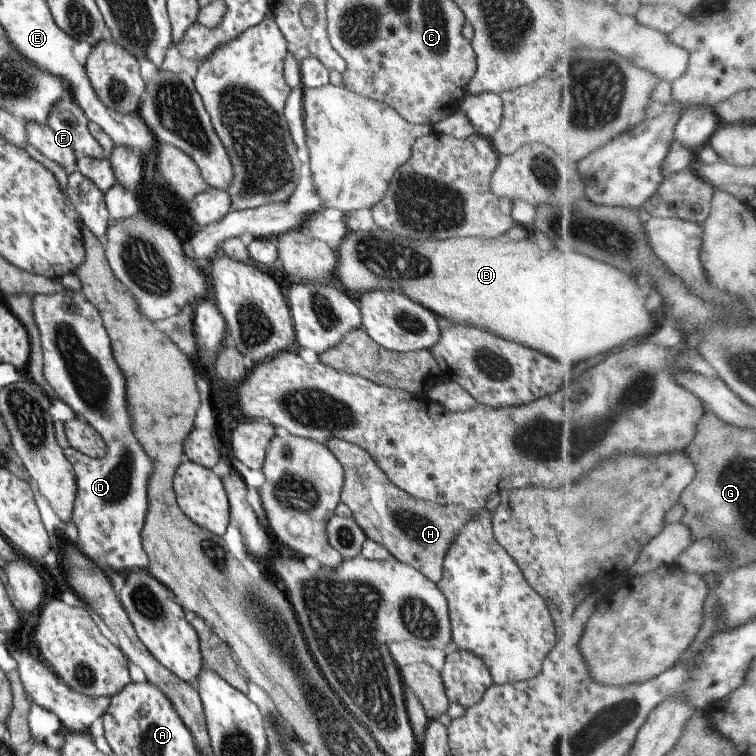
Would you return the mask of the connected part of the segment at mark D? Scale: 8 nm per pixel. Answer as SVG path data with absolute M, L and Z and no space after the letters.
M64 288L59 290L56 294L35 294L31 298L31 302L31 311L33 312L33 317L41 336L41 347L43 350L43 373L46 377L46 380L49 382L50 388L58 392L58 398L60 398L63 402L68 404L70 408L72 408L72 410L75 412L76 418L86 418L89 424L101 434L101 437L107 444L107 453L105 454L105 457L101 459L93 459L92 457L86 456L83 452L76 450L74 447L69 446L67 449L63 449L65 457L73 466L75 472L75 481L77 484L77 495L73 506L72 520L78 529L78 540L76 546L78 546L79 550L96 565L98 565L98 557L102 558L102 560L104 560L104 564L106 564L106 567L102 568L102 570L105 570L108 567L123 575L128 574L131 571L146 570L149 563L149 558L142 544L141 530L144 526L146 511L148 510L147 484L149 481L149 476L152 474L153 466L150 457L144 452L144 449L142 446L140 446L138 439L132 432L131 420L126 402L126 381L122 371L120 370L120 367L118 366L118 363L115 361L111 347L111 340L108 336L108 333L106 332L106 329L104 328L101 314L99 313L99 310L82 294L82 292L71 291Z

